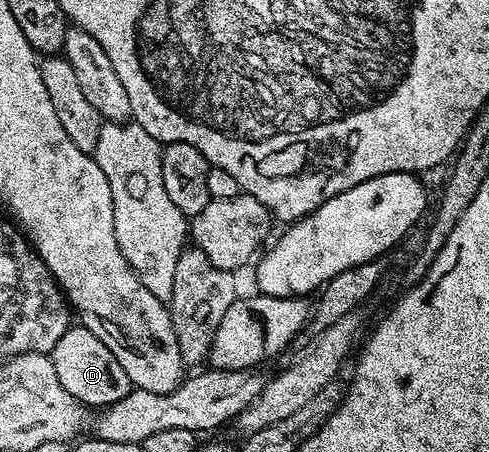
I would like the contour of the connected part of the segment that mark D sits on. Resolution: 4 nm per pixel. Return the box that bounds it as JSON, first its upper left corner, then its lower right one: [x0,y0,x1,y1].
[49,324,133,408]

